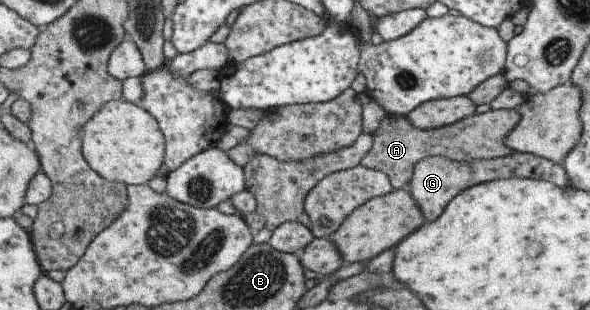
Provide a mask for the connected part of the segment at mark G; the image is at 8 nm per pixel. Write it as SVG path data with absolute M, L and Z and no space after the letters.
M515 153L487 160L473 160L471 162L451 161L439 156L429 156L415 163L411 180L405 187L411 199L415 201L415 207L423 215L423 224L435 221L447 203L461 191L469 187L507 178L535 179L550 182L556 187L568 187L565 171L560 164L555 164L547 159L527 153Z

